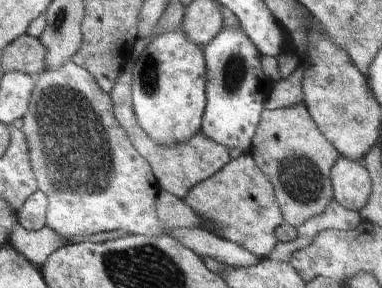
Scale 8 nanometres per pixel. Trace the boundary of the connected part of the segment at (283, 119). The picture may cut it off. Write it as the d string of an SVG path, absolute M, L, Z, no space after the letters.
M295 102L293 105L279 109L263 110L260 125L252 139L249 153L274 187L274 194L281 208L284 221L293 227L298 228L308 219L323 213L329 201L334 199L330 171L338 160L340 153L319 131L304 102Z

